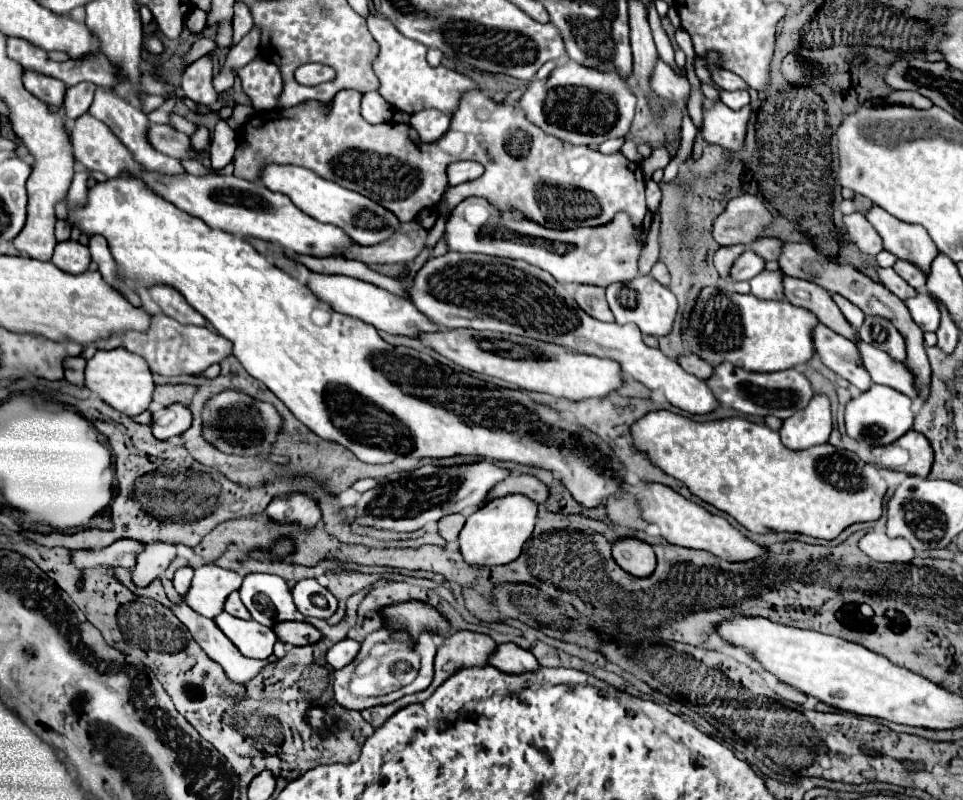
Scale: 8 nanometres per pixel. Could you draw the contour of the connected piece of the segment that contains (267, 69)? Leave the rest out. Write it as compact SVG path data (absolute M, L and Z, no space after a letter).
M254 58L246 66L238 68L238 76L242 80L244 92L248 94L256 110L274 110L278 106L284 80L276 64Z

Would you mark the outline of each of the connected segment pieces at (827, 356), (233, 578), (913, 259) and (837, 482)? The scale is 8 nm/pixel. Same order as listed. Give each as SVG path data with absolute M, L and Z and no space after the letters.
M816 324L812 330L812 342L814 350L820 356L822 364L836 372L838 376L846 378L852 386L856 386L860 392L866 392L872 382L866 378L866 372L862 366L858 366L858 354L854 354L854 342L832 332L830 328Z
M216 564L200 566L194 570L194 580L184 600L194 612L206 618L216 618L224 608L224 600L232 592L240 590L242 580L244 578L238 572L220 568Z
M878 206L870 208L866 218L880 234L884 250L892 252L900 260L918 266L926 276L930 274L930 264L938 256L938 248L934 242L930 242L930 236L922 226L900 222Z
M658 410L646 414L646 418L642 418L638 426L634 426L634 442L638 442L638 446L642 446L642 450L646 450L646 454L650 454L650 458L654 458L654 462L662 466L666 474L686 484L688 490L702 502L730 514L746 530L758 534L772 530L812 536L820 540L834 540L842 530L856 522L878 520L882 516L884 494L888 492L888 484L880 476L880 470L860 460L858 454L838 450L832 444L818 444L794 452L780 442L778 432L770 430L768 426L748 422L746 418L694 422L668 410Z

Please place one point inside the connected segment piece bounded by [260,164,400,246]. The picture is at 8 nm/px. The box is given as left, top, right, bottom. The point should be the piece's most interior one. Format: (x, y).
(366, 222)

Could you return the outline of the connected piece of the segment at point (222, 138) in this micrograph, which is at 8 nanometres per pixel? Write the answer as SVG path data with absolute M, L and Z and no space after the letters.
M220 120L214 128L214 134L212 134L212 144L210 144L210 156L212 156L212 166L214 170L222 170L224 166L230 164L230 154L234 154L238 146L238 136L236 132L230 130L230 126Z

